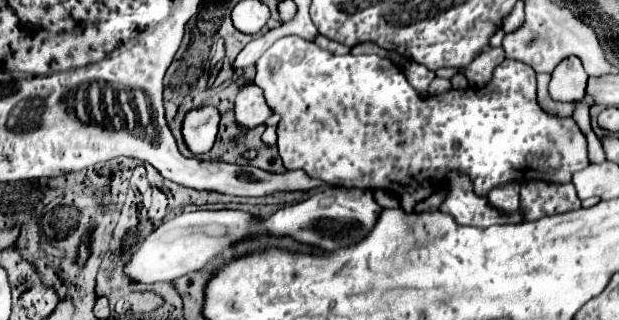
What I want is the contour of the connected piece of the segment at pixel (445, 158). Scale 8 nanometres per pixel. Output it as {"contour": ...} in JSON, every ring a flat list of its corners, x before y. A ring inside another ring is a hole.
{"contour":[[286,36,282,40,276,40,266,54,262,54,262,58,256,62,256,78,254,84,258,84,264,90,266,102,270,104,270,108,274,108,276,114,282,116,280,124,278,124,278,150,280,150,280,158,284,162,286,170,304,170,308,172,312,178,324,180,332,186,344,186,344,188,362,188,362,190,376,190,376,188,390,188,400,196,400,206,406,208,406,212,410,212,414,208,416,202,428,198,432,194,434,184,420,178,420,182,416,182,412,176,416,176,416,170,412,168,412,164,460,164,460,168,464,172,470,174,470,178,474,180,474,190,478,190,482,196,488,194,488,190,492,190,494,186,506,184,506,182,522,182,528,178,538,178,538,180,546,180,546,182,558,182,558,184,566,184,570,182,570,176,582,168,586,168,588,162,588,154,586,154,586,138,580,132,580,128,576,126,576,122,572,118,554,118,548,116,536,102,536,72,526,66,524,62,518,60,504,60,496,70,494,70,494,78,488,86,480,88,480,90,450,90,446,94,438,94,438,96,428,96,426,100,418,96,418,92,408,84,404,72,400,70,400,66,396,66,394,62,390,62,388,58,380,58,380,56,354,56,354,54,346,54,346,56,336,56,330,54,326,50,322,50,320,46,316,46,314,42,306,42,298,36]]}

